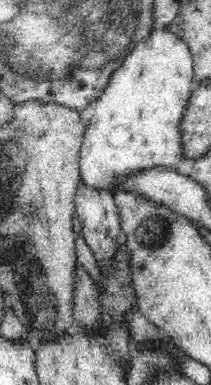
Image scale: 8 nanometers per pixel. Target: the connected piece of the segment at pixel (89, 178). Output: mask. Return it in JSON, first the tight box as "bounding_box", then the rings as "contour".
{"bounding_box":[78,27,195,193],"contour":[[[154,27],[152,31],[149,31],[146,39],[142,39],[142,41],[138,41],[138,43],[134,45],[134,49],[130,51],[130,55],[126,55],[126,59],[122,61],[122,65],[112,73],[108,85],[102,90],[100,97],[97,98],[94,115],[90,122],[85,125],[83,145],[80,149],[78,169],[80,172],[80,181],[84,182],[86,186],[96,188],[96,190],[108,190],[114,193],[116,189],[119,188],[119,185],[134,172],[147,170],[153,167],[168,167],[175,171],[176,165],[178,165],[182,159],[186,158],[183,157],[183,152],[180,152],[181,131],[179,123],[186,109],[186,105],[188,105],[188,101],[190,101],[190,96],[194,91],[195,85],[193,80],[192,52],[190,52],[190,48],[188,48],[188,42],[186,42],[184,38],[178,36],[178,34],[168,31],[168,27],[162,27],[162,29],[160,29],[160,27]]]}

